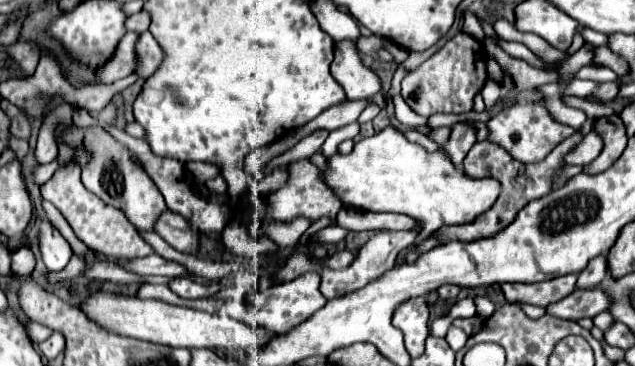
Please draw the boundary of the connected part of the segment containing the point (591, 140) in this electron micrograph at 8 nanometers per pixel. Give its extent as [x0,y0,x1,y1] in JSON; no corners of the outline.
[564,131,602,165]

